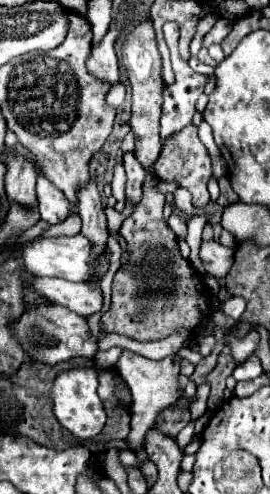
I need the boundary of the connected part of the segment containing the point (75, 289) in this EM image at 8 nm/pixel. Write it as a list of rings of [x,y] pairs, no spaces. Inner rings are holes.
[[[37,277],[37,279],[33,279],[33,289],[37,293],[41,293],[43,297],[47,297],[51,303],[63,305],[81,317],[99,313],[105,303],[101,289],[87,285],[87,283]]]

